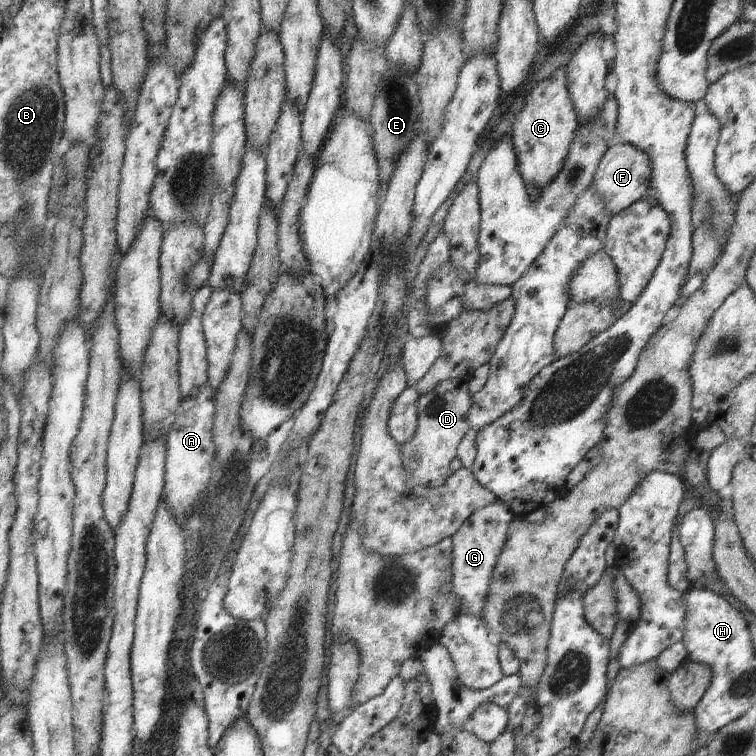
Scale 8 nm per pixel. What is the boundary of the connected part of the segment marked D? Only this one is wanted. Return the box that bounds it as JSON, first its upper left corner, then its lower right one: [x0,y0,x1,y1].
[400,379,474,488]

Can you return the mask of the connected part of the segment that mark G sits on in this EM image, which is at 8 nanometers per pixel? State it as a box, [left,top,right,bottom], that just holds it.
[452,500,515,616]

